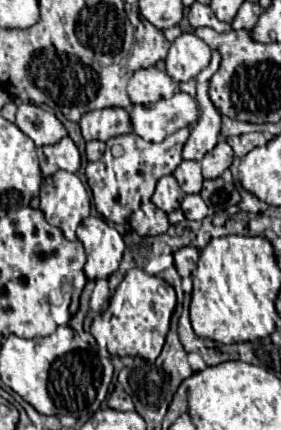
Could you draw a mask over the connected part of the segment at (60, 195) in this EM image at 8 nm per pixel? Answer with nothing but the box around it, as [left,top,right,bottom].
[39,171,91,241]

